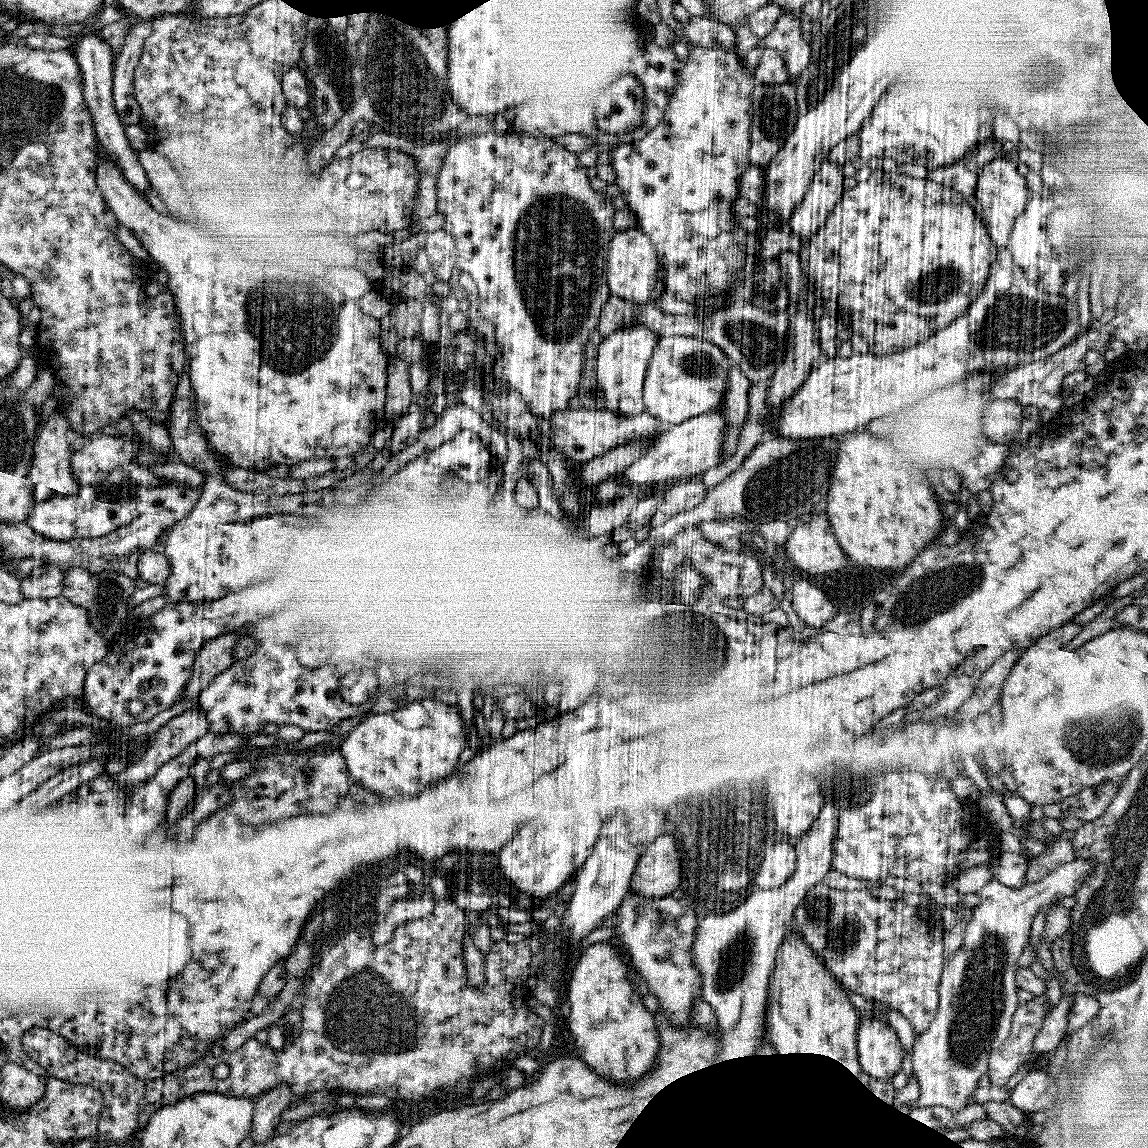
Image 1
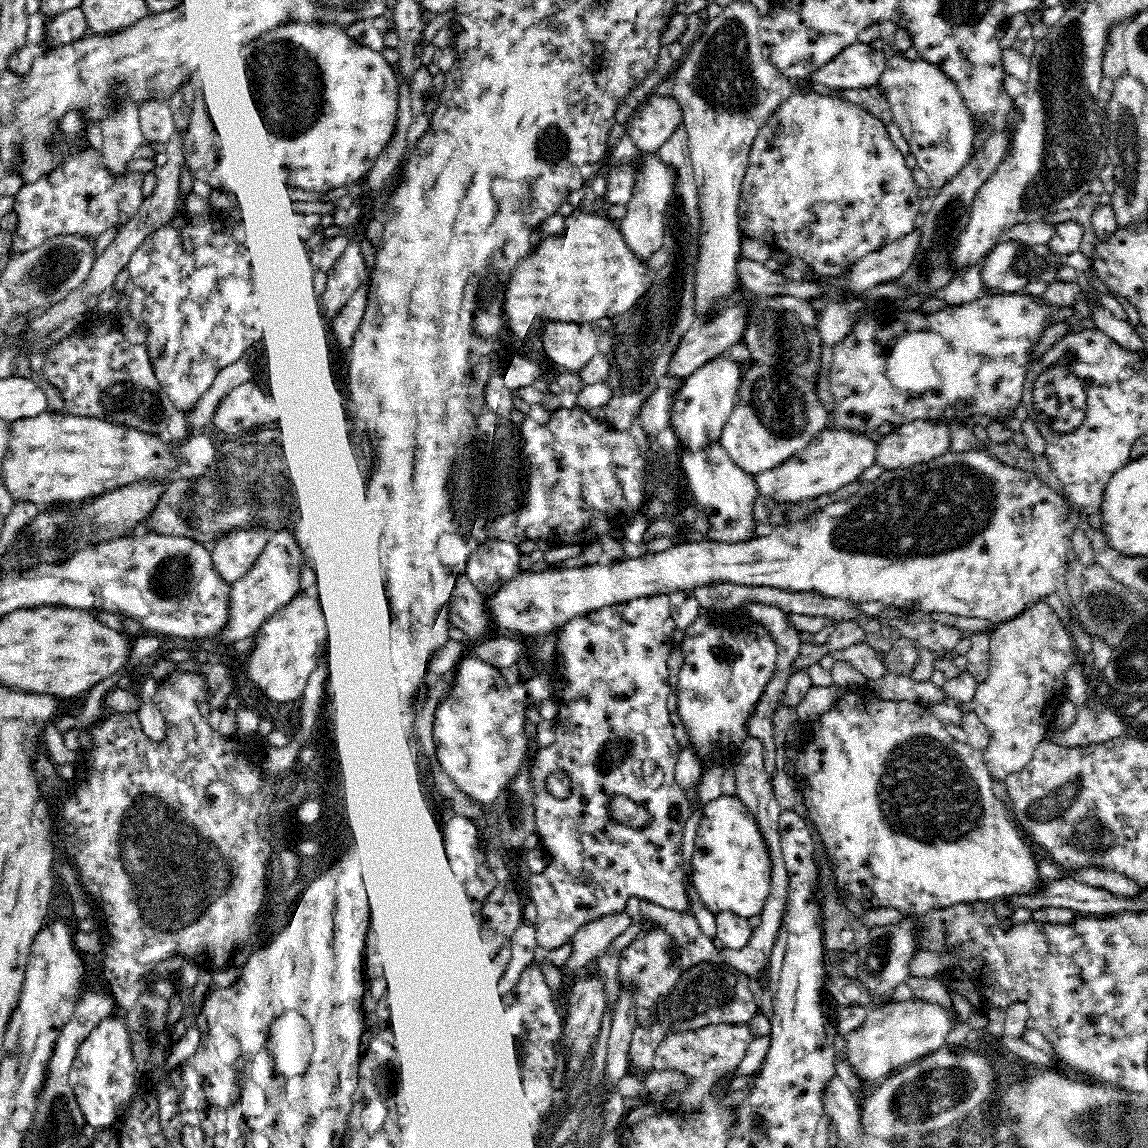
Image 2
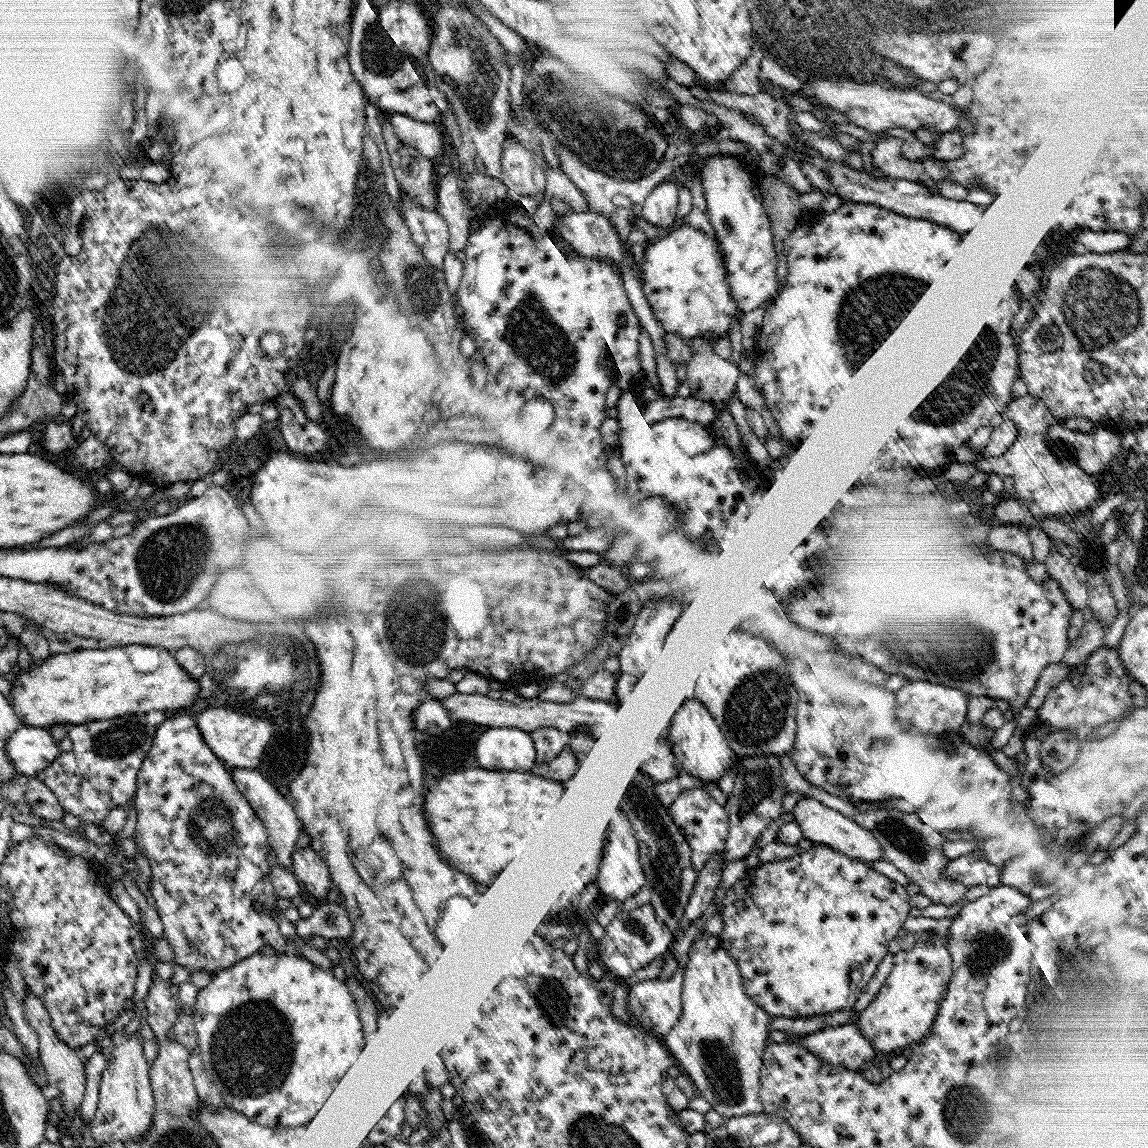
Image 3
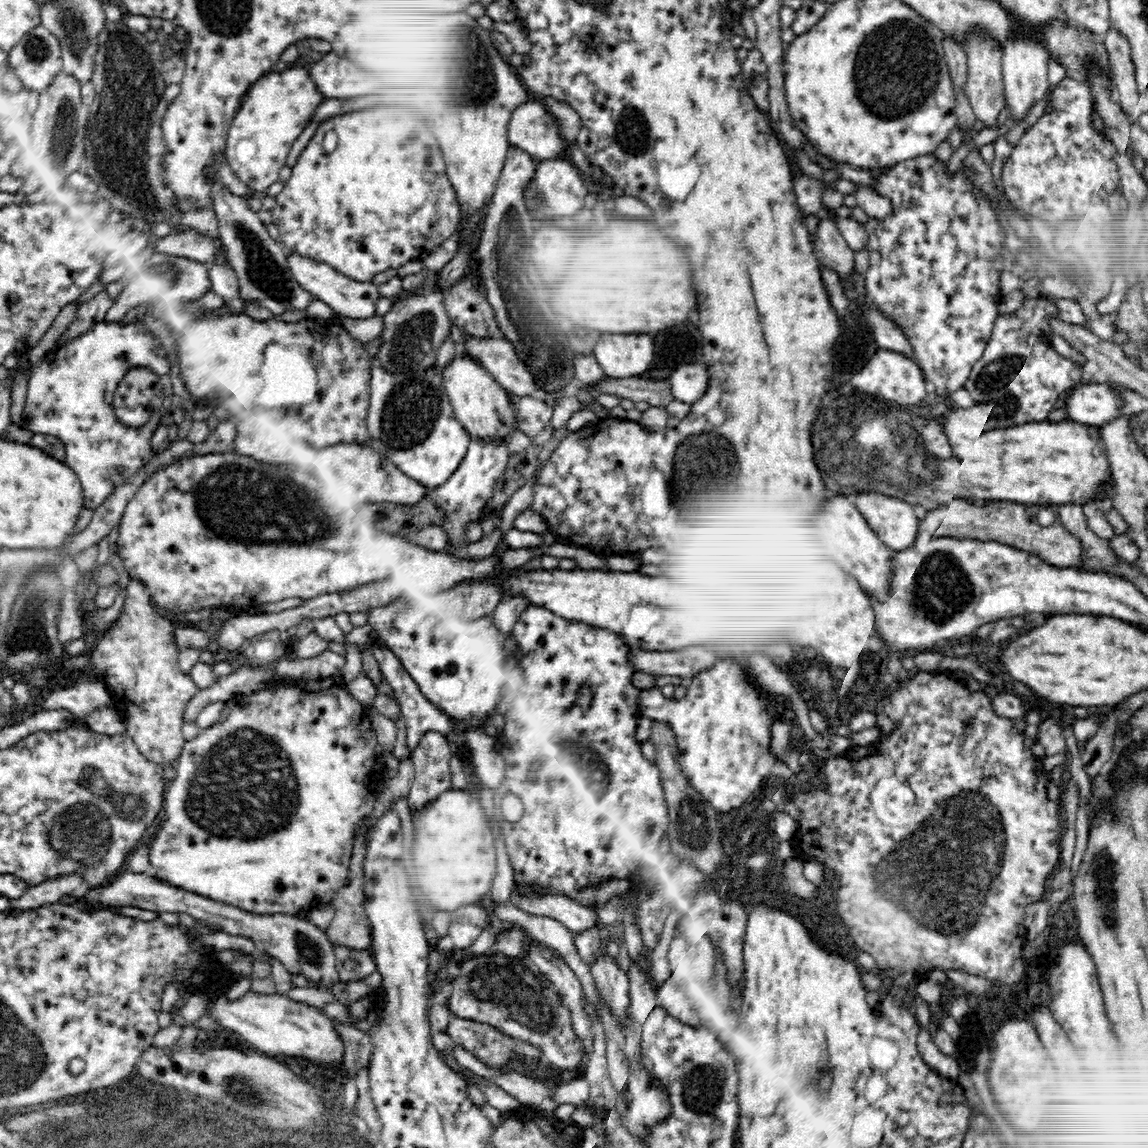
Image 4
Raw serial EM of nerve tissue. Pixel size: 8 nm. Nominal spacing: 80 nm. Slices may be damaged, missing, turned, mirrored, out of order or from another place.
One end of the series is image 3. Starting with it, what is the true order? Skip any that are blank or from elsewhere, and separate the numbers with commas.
3, 4, 2, 1

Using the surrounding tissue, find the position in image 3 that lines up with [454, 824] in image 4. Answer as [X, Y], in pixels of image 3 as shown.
[678, 302]

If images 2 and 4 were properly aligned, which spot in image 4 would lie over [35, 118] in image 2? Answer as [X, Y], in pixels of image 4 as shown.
[1106, 91]

